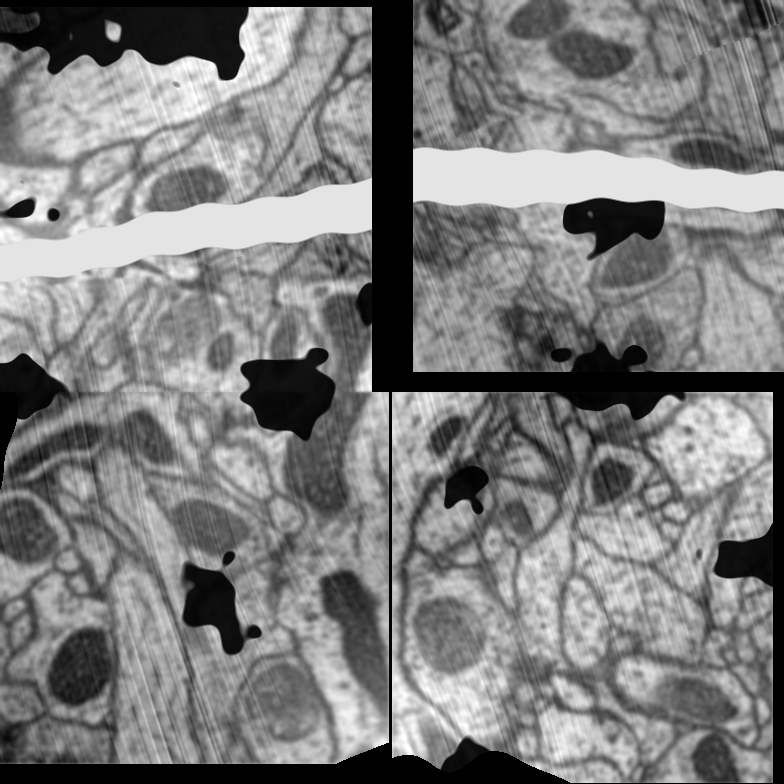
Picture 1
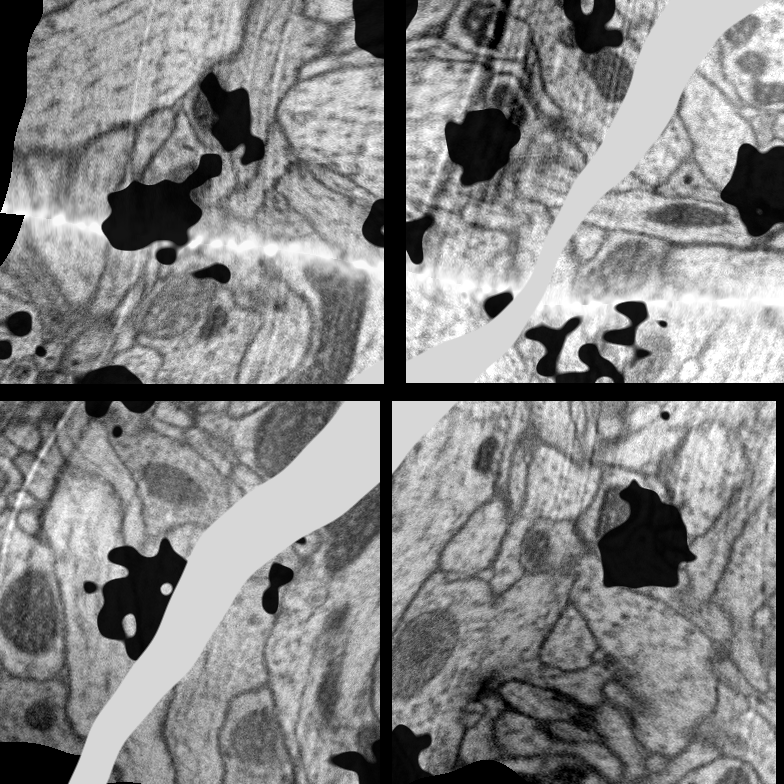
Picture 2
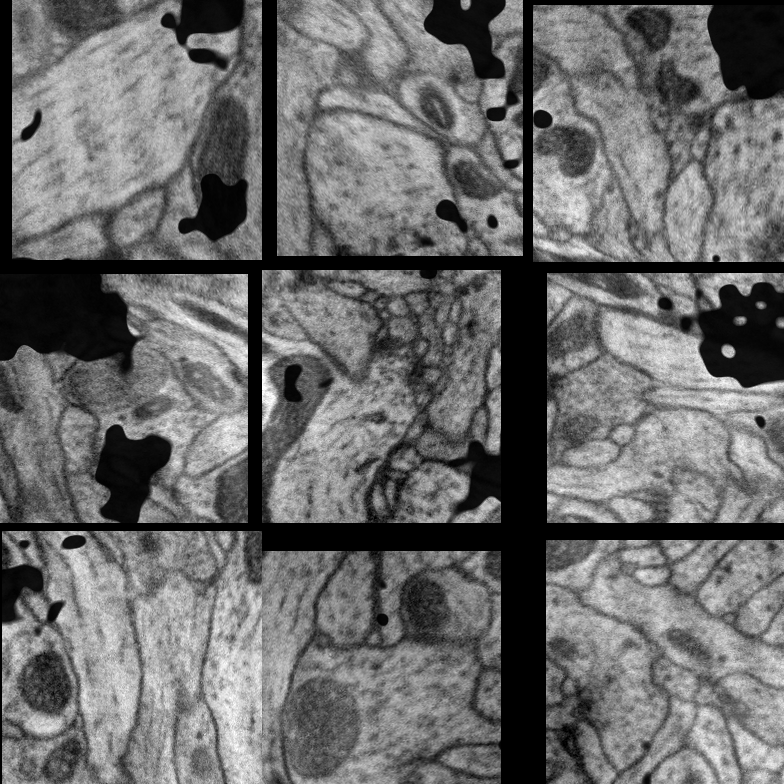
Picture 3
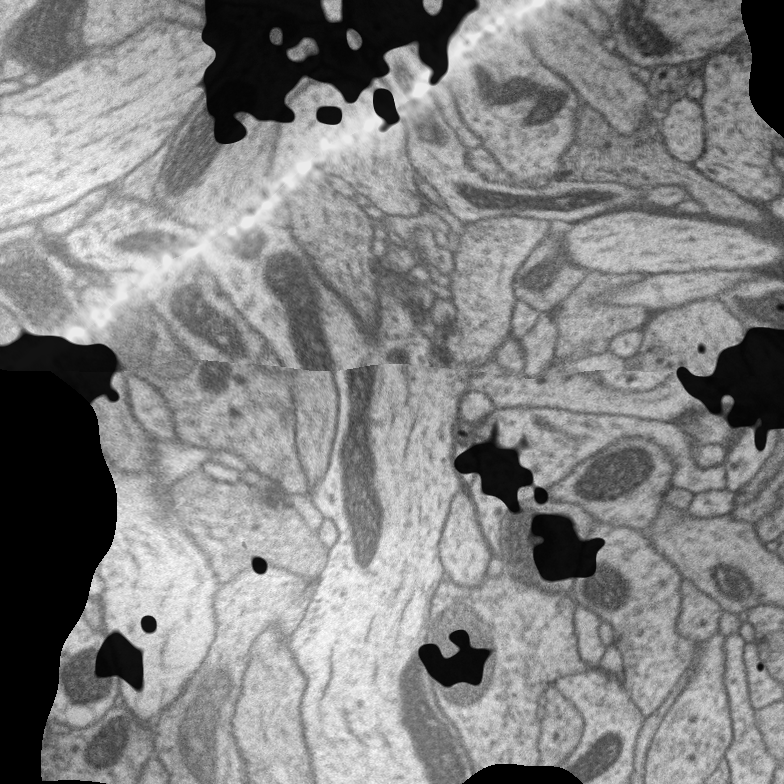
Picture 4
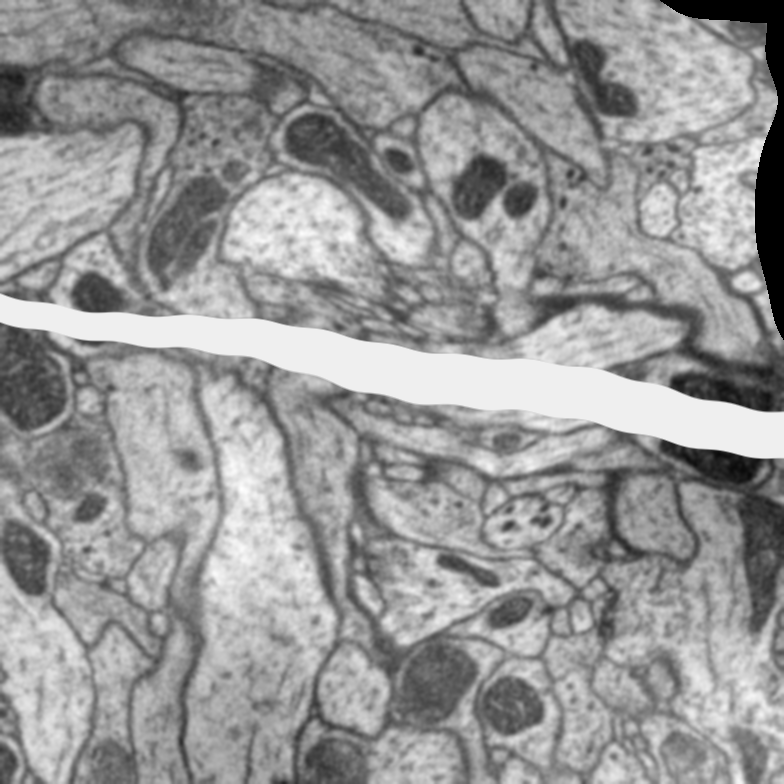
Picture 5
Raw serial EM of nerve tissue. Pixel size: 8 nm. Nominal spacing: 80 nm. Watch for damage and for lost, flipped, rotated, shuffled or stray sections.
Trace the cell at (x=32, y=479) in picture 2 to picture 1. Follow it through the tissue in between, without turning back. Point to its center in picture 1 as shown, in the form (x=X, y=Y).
(x=100, y=551)

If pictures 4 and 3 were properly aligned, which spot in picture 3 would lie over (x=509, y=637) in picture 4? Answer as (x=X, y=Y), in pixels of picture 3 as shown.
(x=384, y=715)

